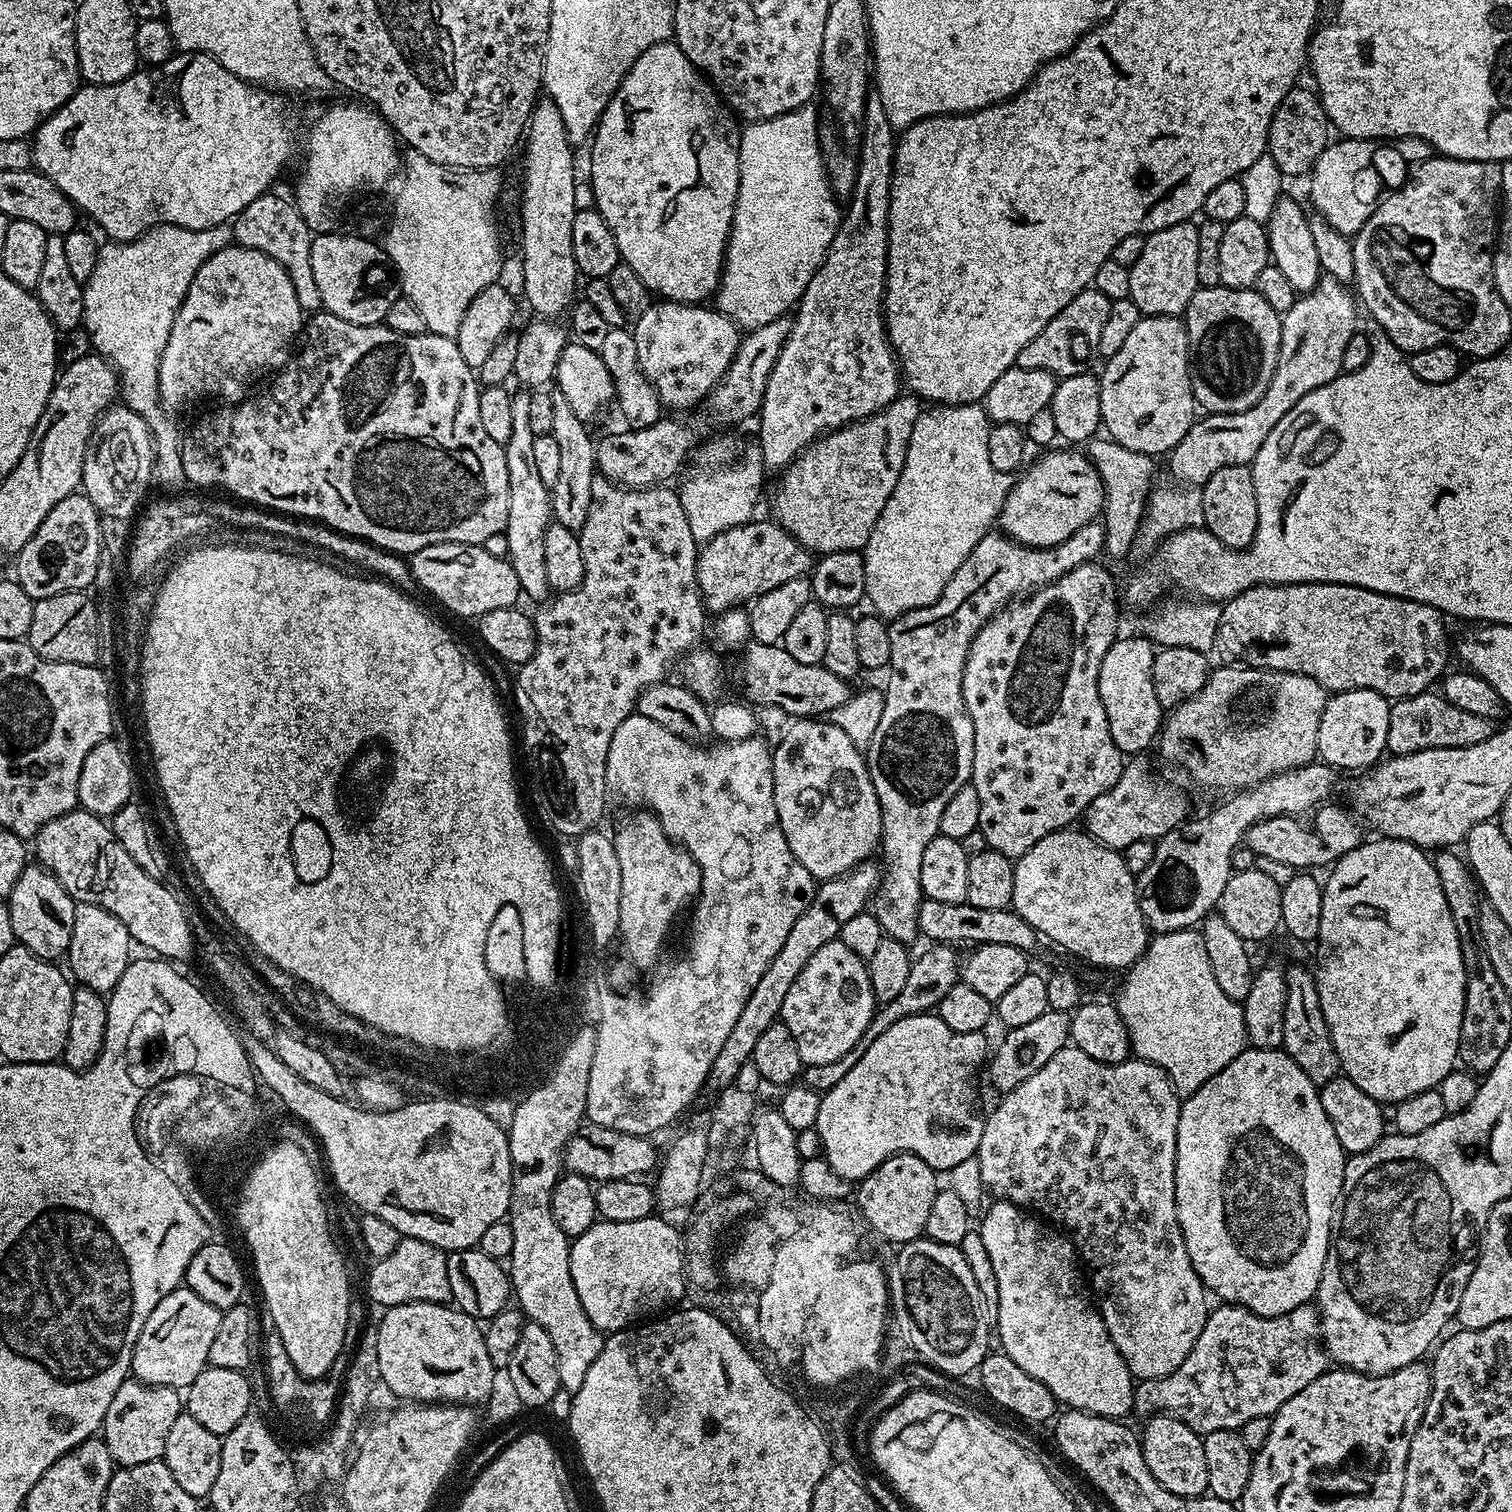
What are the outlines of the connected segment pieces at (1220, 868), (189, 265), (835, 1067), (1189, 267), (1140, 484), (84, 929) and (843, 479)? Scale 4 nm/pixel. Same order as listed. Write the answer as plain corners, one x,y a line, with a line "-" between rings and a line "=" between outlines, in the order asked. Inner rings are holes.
1313,762
1301,768
1279,772
1258,782
1252,788
1237,791
1233,795
1236,796
1233,800
1218,805
1213,812
1208,812
1197,820
1189,819
1179,828
1160,837
1150,866
1146,866
1146,870
1138,873
1138,899
1149,929
1159,934
1196,928
1219,905
1222,894
1226,890
1226,882
1234,871
1232,855
1245,839
1246,830
1258,820
1269,820
1275,816
1296,816
1304,814
1300,812
1311,813
1319,809
1331,797
1328,795
1335,790
1336,776
1338,776
1337,769
1323,762
=
158,224
134,240
105,243
100,249
98,260
94,262
94,272
82,284
84,290
82,327
88,331
89,345
116,369
118,392
123,403
127,404
130,410
134,410
134,414
142,417
151,430
152,449
156,459
152,465
152,484
155,487
165,488
163,491
168,494
179,493
188,484
188,479
186,470
182,470
181,429
176,429
175,422
167,416
169,413
160,398
158,382
160,355
170,338
176,312
180,309
180,303
184,301
184,295
194,274
198,274
202,262
206,262
215,252
229,247
232,243
232,230
228,226
190,230
173,224
=
933,943
932,948
928,948
919,957
913,959
910,966
910,975
906,978
906,987
898,993
898,998
894,998
889,1004
880,1004
876,1013
872,1015
870,1026
866,1026
866,1034
862,1034
862,1038
858,1038
858,1042
850,1051
838,1058
835,1062
807,1065
802,1072
802,1082
808,1088
812,1088
819,1092
825,1092
832,1089
850,1072
850,1070
858,1062
858,1058
862,1058
862,1054
866,1054
866,1050
870,1050
870,1046
874,1046
874,1038
882,1038
882,1034
886,1034
886,1030
890,1030
890,1026
894,1026
894,1022
898,1022
907,1016
922,1016
931,1013
933,1009
940,1005
942,998
946,998
946,993
950,991
950,986
954,986
960,980
961,961
956,960
957,950
951,943
=
1195,223
1166,226
1151,233
1144,241
1142,254
1138,254
1138,262
1130,266
1130,299
1138,305
1144,316
1180,316
1187,313
1188,303
1194,298
1196,289
1201,287
1198,274
1199,258
1200,230
=
1111,438
1100,439
1087,441
1086,452
1104,479
1104,487
1110,497
1110,512
1112,508
1112,525
1109,523
1104,530
1104,552
1107,555
1124,556
1131,550
1132,544
1134,548
1137,543
1144,510
1148,507
1148,497
1154,488
1152,475
1156,472
1157,461
1138,450
1117,444
=
77,903
66,961
72,967
71,975
76,975
81,985
93,988
101,994
111,993
118,978
122,978
129,966
128,951
131,948
134,948
132,935
117,916
110,914
105,908
99,908
97,904
=
901,394
882,412
865,420
854,420
843,428
829,431
814,444
809,444
787,468
779,473
776,497
772,500
775,523
791,534
802,547
813,554
829,552
860,552
866,546
906,462
906,450
914,422
918,422
922,401
915,394

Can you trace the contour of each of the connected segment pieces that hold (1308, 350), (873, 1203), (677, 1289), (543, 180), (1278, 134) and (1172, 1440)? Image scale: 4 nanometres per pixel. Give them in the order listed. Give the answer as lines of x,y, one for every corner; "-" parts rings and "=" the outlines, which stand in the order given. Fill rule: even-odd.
1324,274
1312,291
1297,295
1294,306
1283,313
1280,322
1280,353
1276,373
1266,394
1262,394
1262,398
1258,398
1258,402
1250,410
1218,412
1197,419
1180,445
1172,449
1172,468
1182,479
1189,480
1184,482
1202,486
1215,472
1222,470
1222,466
1251,465
1262,442
1266,442
1270,435
1270,430
1274,430
1274,426
1278,426
1278,422
1286,418
1289,410
1298,406
1298,402
1306,398
1306,394
1318,390
1318,386
1326,386
1335,376
1344,372
1343,354
1358,328
1357,297
1344,288
1347,287
1341,281
=
900,1152
897,1156
886,1158
878,1167
859,1181
855,1207
863,1217
865,1224
873,1233
893,1240
896,1246
903,1246
910,1240
924,1236
926,1218
930,1218
930,1206
938,1191
937,1173
927,1164
909,1152
=
653,1214
642,1218
638,1222
610,1222
609,1220
600,1220
590,1225
581,1236
575,1237
570,1244
570,1278
574,1278
574,1290
578,1290
578,1298
582,1301
582,1308
586,1310
586,1316
590,1318
592,1325
602,1334
611,1334
619,1332
621,1328
627,1328
659,1313
663,1304
668,1304
671,1300
685,1299
685,1272
684,1272
684,1249
682,1247
682,1236
672,1224
665,1224
659,1220
659,1215
=
537,99
526,125
527,140
524,201
520,204
520,236
524,239
524,296
537,317
560,318
556,316
563,317
571,309
578,292
576,259
570,238
578,203
576,164
572,161
574,146
568,140
562,114
558,114
558,106
552,100
=
1297,86
1289,90
1270,122
1267,155
1274,158
1285,177
1311,173
1322,150
1330,143
1330,121
1324,112
1324,103
1311,87
=
1156,1414
1142,1431
1142,1451
1150,1474
1179,1496
1202,1496
1208,1492
1208,1471
1206,1470
1206,1450
1201,1433
1186,1426
1171,1414

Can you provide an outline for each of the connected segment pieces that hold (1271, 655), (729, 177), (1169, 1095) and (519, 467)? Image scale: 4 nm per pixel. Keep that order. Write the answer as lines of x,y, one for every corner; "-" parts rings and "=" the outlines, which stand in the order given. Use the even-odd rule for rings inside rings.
1257,584
1255,588
1238,594
1233,600
1223,605
1220,613
1219,643
1232,656
1237,656
1237,661
1254,668
1269,668
1275,672
1297,672
1303,676
1314,678
1329,693
1349,692
1355,688
1369,688
1375,692
1381,692
1383,696
1393,701
1404,699
1406,696
1416,696
1420,692
1429,691
1432,683
1439,681
1445,675
1448,664
1448,652
1450,656
1450,640
1448,644
1448,632
1444,629
1445,617
1440,609
1429,604
1420,604
1417,600
1404,600
1400,596
1387,596
1374,590
1359,588
1353,584
=
665,42
650,46
644,53
637,58
631,70
624,75
624,81
616,88
616,93
612,95
611,100
604,107
604,112
600,116
600,121
596,124
596,130
590,140
590,149
592,148
592,196
594,207
597,212
602,214
602,218
606,222
606,226
610,226
610,234
614,234
614,242
618,242
618,250
623,263
630,266
630,270
634,270
634,274
638,274
638,278
642,278
642,282
648,287
649,293
655,294
657,297
665,300
677,300
680,304
700,304
701,302
713,295
720,286
720,273
724,271
724,253
728,250
728,235
732,232
732,215
736,209
736,199
738,198
738,186
740,185
740,134
741,129
736,128
737,117
730,111
727,103
722,99
721,93
710,83
707,76
696,68
690,62
690,58
686,58
684,51
676,45
675,42
=
1067,1046
1058,1050
1036,1074
1031,1074
1030,1078
1026,1078
1011,1092
1003,1093
1002,1100
1004,1101
992,1113
987,1113
982,1130
982,1142
976,1151
976,1157
982,1166
982,1182
987,1195
996,1200
1008,1200
1017,1209
1031,1210
1047,1218
1055,1227
1066,1233
1090,1277
1090,1288
1098,1297
1100,1316
1104,1320
1106,1330
1137,1381
1157,1380
1178,1370
1186,1354
1190,1354
1190,1350
1198,1342
1202,1326
1206,1326
1210,1303
1208,1304
1209,1297
1206,1295
1204,1284
1200,1281
1200,1275
1190,1262
1190,1254
1186,1250
1186,1242
1180,1229
1176,1205
1176,1139
1182,1100
1169,1080
1167,1072
1163,1072
1158,1065
1139,1058
1129,1058
1120,1064
1098,1062
1078,1047
=
527,391
512,392
512,419
514,430
510,430
510,438
504,445
506,454
506,470
508,471
508,538
507,561
512,565
514,574
518,574
520,591
536,602
549,599
550,589
546,582
546,557
542,538
544,531
552,520
552,497
549,485
544,484
538,469
534,466
534,442
536,436
530,430
530,395

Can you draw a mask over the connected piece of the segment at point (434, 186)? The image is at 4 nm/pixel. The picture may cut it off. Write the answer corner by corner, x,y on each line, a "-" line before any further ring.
408,150
402,156
402,176
404,181
396,192
396,205
392,208
392,225
387,225
388,244
386,251
391,267
398,277
400,291
414,306
418,308
418,314
422,316
425,329
439,336
455,337
458,326
462,326
462,314
466,314
466,306
474,302
474,298
486,286
497,283
500,277
500,236
492,225
492,203
500,192
500,176
496,168
447,168
445,164
430,162
422,154

